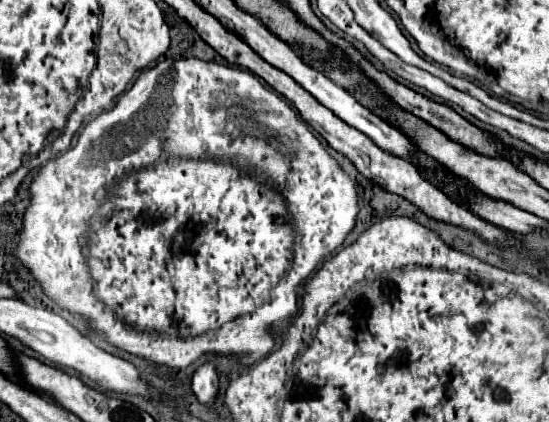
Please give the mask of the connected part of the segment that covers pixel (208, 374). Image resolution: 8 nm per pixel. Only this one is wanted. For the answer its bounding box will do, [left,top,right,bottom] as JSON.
[191,363,219,403]

